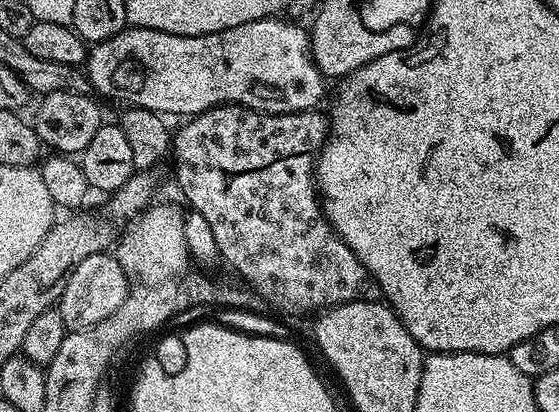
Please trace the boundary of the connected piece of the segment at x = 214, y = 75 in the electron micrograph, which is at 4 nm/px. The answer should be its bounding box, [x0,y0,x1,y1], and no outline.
[87,16,327,116]

